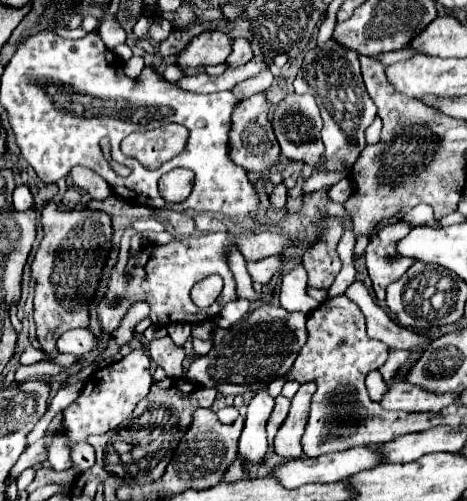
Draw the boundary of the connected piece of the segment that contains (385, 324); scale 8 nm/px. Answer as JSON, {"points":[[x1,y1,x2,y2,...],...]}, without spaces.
{"points":[[355,281,345,295,359,305,359,309,367,317,367,335,385,343,389,349,409,349,411,345,423,345,427,343,425,335,413,333,409,329,399,327,395,321,389,319,389,315,371,299,365,285,361,281]]}

